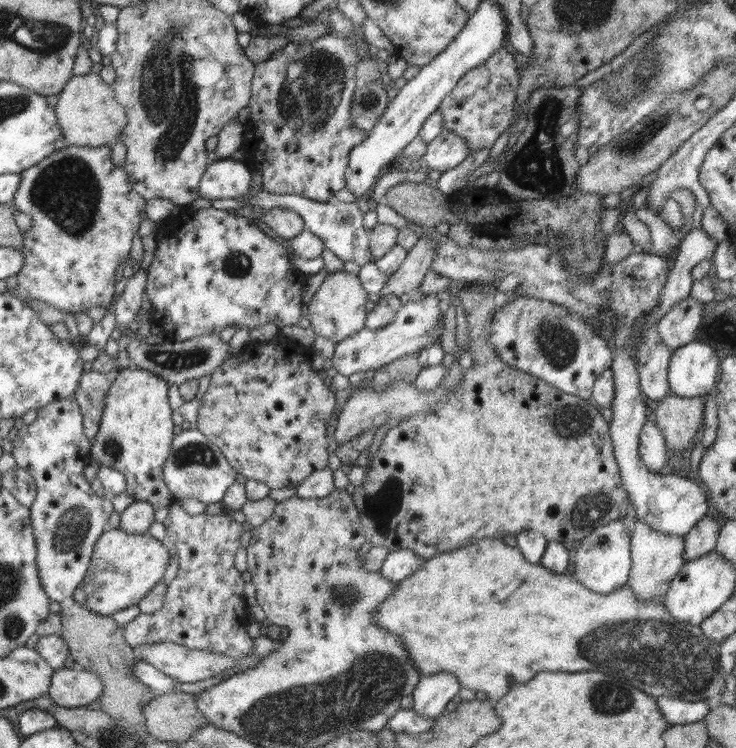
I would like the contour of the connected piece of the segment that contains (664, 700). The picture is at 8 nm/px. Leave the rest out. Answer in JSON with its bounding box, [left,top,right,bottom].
[656,696,709,725]

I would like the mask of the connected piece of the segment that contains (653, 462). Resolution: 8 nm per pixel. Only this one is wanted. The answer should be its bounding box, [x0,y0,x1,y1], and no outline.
[639,422,669,474]

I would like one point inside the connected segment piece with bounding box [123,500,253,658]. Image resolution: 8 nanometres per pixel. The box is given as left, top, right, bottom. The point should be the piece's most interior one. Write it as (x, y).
(204, 609)

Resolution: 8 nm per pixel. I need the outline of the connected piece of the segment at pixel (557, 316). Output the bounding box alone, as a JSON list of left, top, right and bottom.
[488,295,614,401]

